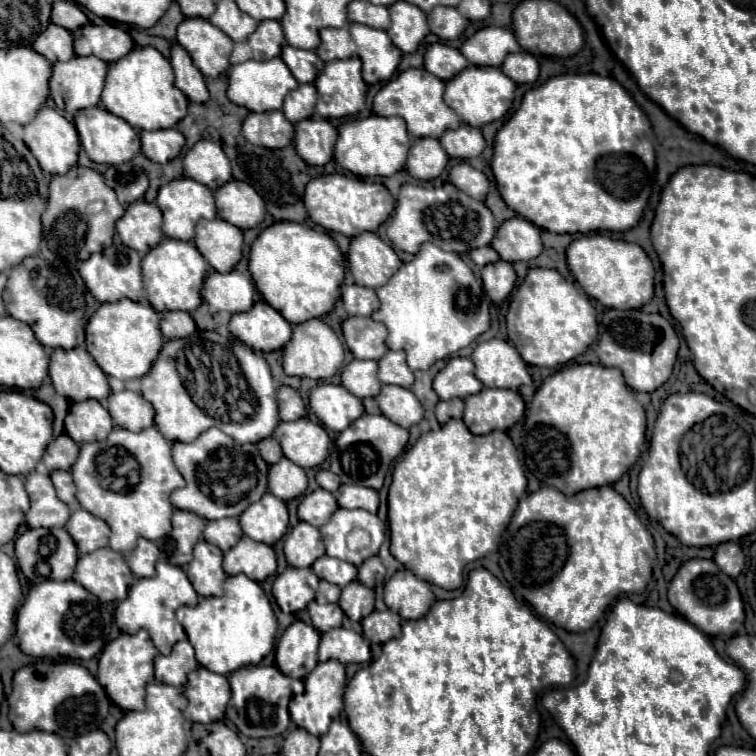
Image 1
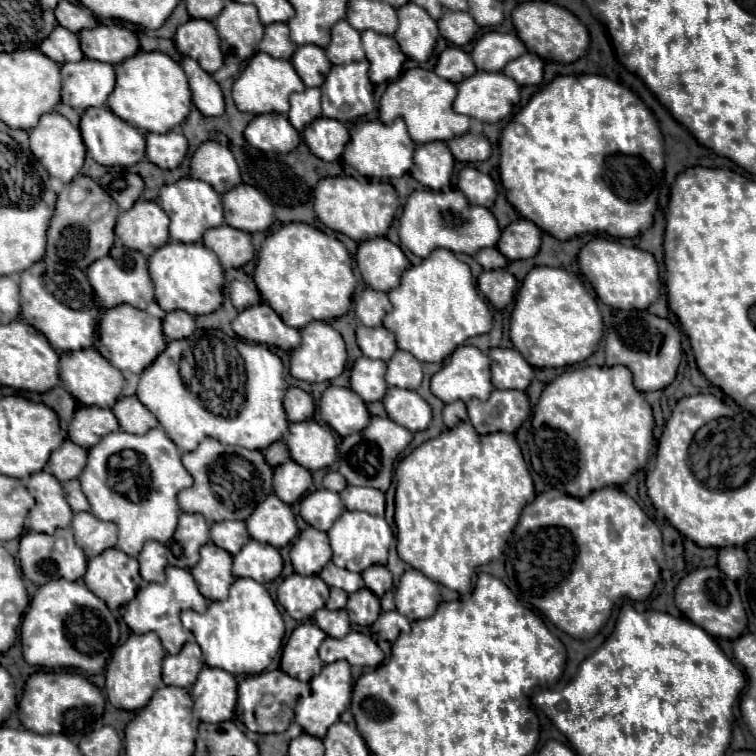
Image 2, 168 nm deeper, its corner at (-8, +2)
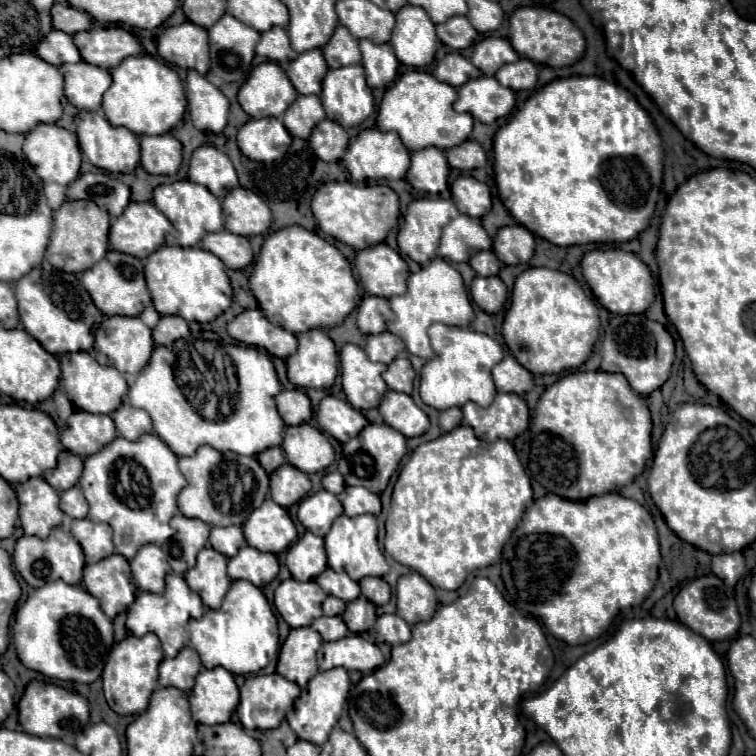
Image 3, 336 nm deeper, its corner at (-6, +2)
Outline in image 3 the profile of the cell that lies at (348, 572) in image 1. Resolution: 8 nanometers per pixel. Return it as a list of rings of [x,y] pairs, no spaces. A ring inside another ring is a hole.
[[[326,568],[318,578],[316,578],[316,584],[320,584],[320,588],[330,594],[330,596],[336,596],[344,602],[352,602],[360,596],[360,586],[358,582],[350,580],[348,574],[338,574],[338,572],[332,572],[332,568]]]

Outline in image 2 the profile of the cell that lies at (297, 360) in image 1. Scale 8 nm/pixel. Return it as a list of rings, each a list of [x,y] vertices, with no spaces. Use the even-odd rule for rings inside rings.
[[[310,322],[302,332],[302,344],[292,350],[292,362],[290,362],[290,374],[298,380],[306,382],[328,382],[332,378],[338,378],[344,372],[346,366],[346,344],[338,330],[334,330],[326,322]]]

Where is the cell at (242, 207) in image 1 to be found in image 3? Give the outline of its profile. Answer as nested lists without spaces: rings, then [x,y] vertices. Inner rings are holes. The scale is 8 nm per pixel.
[[[234,188],[222,200],[226,218],[226,230],[240,236],[264,234],[272,224],[272,212],[268,204],[252,190]]]

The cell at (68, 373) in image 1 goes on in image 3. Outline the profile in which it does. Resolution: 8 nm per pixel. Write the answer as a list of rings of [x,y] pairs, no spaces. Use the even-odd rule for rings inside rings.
[[[88,352],[62,354],[60,368],[62,368],[62,386],[66,390],[66,396],[78,410],[92,414],[112,414],[126,398],[128,384],[122,372],[118,372],[114,366],[98,364],[96,358]]]

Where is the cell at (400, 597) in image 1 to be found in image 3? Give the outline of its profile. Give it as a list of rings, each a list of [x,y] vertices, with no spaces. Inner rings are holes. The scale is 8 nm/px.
[[[410,572],[398,580],[398,616],[402,616],[410,626],[418,622],[426,622],[432,618],[438,608],[436,592],[428,580],[420,574]]]

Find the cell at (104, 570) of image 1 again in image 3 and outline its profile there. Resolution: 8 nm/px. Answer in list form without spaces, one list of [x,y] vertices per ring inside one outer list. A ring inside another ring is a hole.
[[[112,554],[108,560],[86,566],[82,584],[94,598],[98,598],[100,608],[108,618],[124,612],[136,596],[130,564],[120,554]]]

